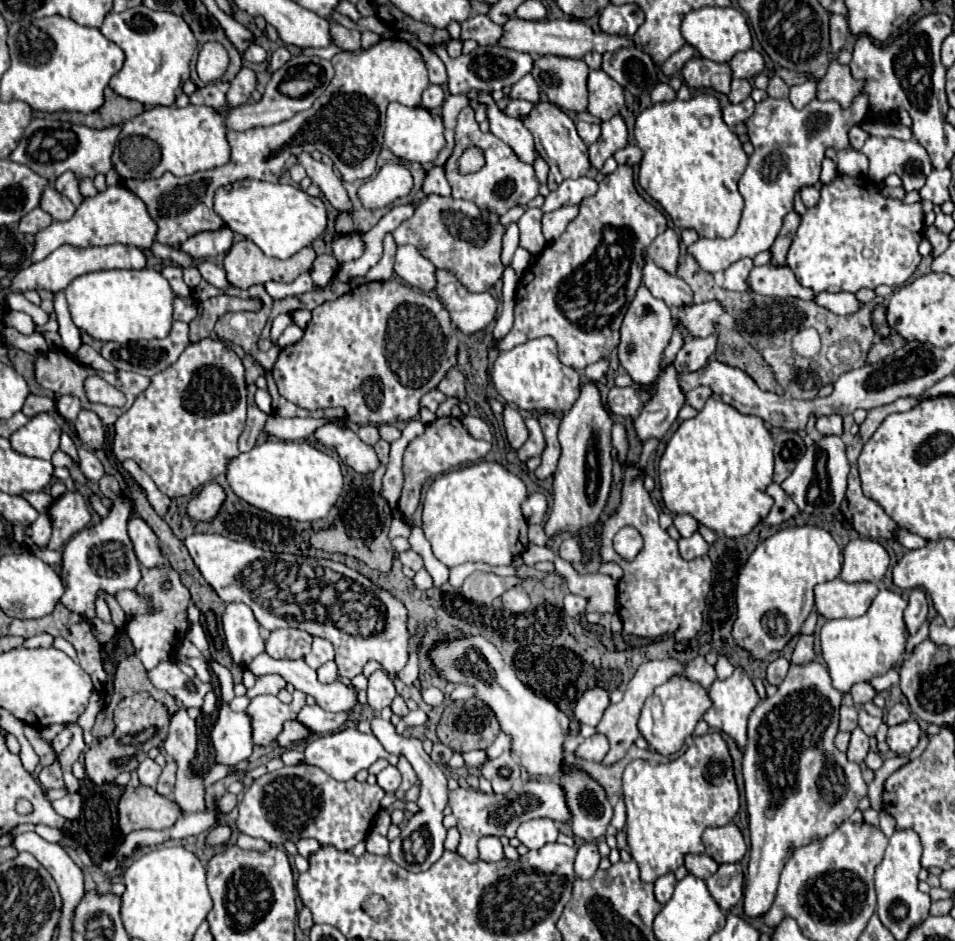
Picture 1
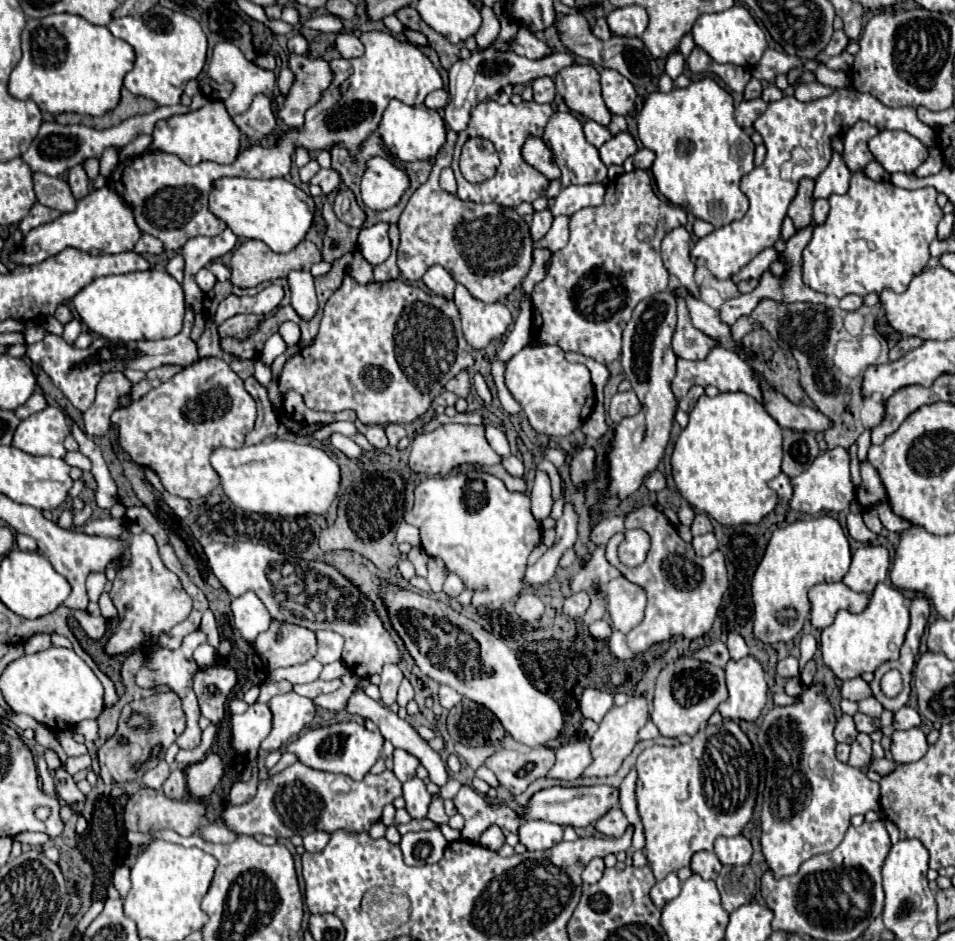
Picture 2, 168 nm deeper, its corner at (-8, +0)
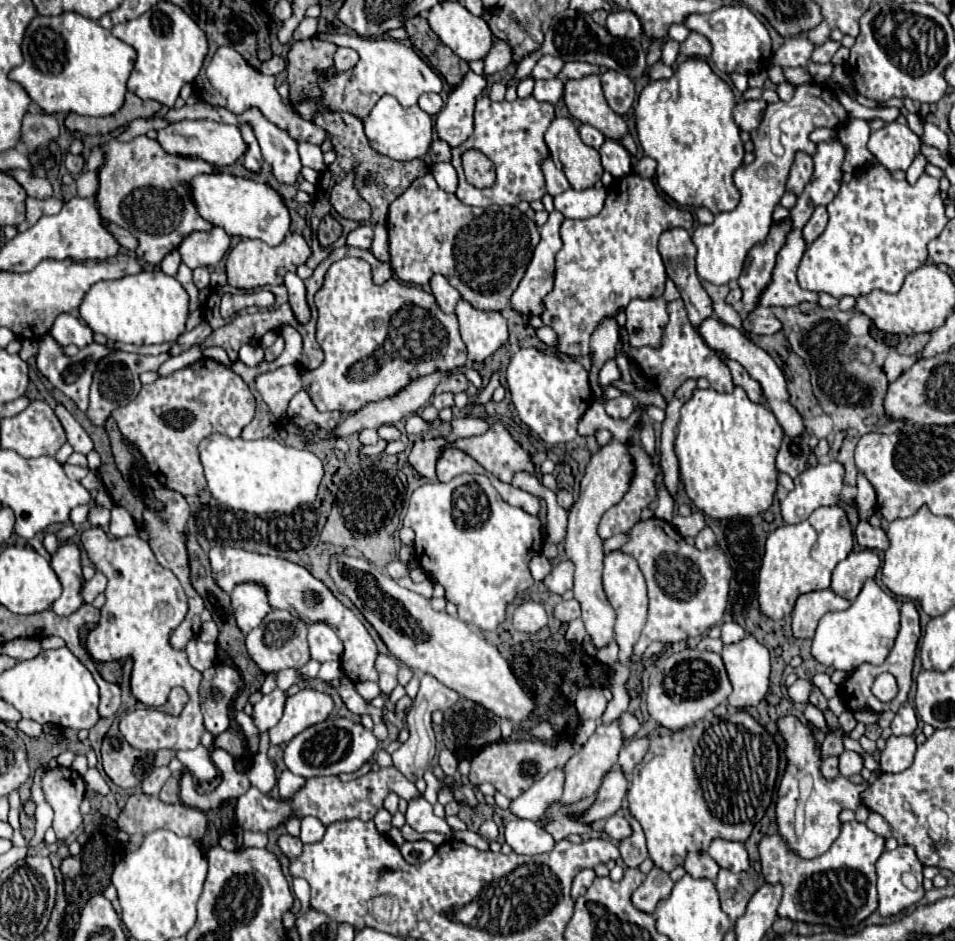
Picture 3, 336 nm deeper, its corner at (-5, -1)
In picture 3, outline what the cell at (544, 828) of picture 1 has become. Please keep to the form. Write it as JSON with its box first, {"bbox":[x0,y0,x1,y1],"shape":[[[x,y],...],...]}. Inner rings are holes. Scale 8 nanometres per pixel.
{"bbox":[505,819,553,855],"shape":[[[513,819],[505,825],[505,841],[515,853],[521,855],[541,855],[553,849],[553,837],[539,827],[535,821]]]}

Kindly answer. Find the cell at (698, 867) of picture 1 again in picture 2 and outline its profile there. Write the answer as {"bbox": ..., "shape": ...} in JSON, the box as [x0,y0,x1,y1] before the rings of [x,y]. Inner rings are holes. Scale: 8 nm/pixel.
{"bbox":[690,852,722,880],"shape":[[[696,852],[692,856],[690,868],[692,868],[694,874],[702,876],[704,880],[716,880],[716,876],[722,870],[722,864],[720,864],[720,860],[716,858],[714,852]]]}

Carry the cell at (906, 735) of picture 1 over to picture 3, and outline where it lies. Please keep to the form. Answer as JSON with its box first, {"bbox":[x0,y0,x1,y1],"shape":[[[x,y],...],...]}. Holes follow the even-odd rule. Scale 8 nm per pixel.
{"bbox":[881,737,915,773],"shape":[[[889,737],[887,747],[881,753],[881,771],[883,773],[901,773],[911,767],[915,757],[915,739],[913,737]]]}

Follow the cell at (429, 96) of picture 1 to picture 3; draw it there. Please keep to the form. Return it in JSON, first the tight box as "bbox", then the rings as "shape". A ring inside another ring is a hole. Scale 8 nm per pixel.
{"bbox":[419,93,443,117],"shape":[[[423,93],[423,95],[419,97],[419,107],[421,107],[427,115],[435,117],[435,115],[443,109],[443,99],[441,99],[441,95],[437,95],[437,93]]]}

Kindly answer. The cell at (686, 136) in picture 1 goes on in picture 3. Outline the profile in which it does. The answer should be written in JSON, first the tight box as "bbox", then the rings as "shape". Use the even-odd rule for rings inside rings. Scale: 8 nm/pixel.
{"bbox":[635,57,745,213],"shape":[[[689,57],[683,61],[671,79],[651,81],[639,95],[635,107],[637,137],[647,157],[657,161],[657,185],[679,205],[707,207],[713,213],[737,207],[739,193],[733,183],[733,171],[741,165],[745,149],[739,137],[739,127],[733,121],[735,97],[731,87],[709,67],[705,59]]]}

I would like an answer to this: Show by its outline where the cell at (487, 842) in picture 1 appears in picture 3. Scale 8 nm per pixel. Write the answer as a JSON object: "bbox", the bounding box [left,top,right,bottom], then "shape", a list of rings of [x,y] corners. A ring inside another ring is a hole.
{"bbox":[479,821,499,841],"shape":[[[483,821],[481,823],[481,827],[479,827],[479,835],[483,837],[483,839],[487,839],[487,841],[491,841],[491,839],[497,839],[497,835],[499,835],[499,831],[497,831],[497,825],[495,825],[495,821]]]}

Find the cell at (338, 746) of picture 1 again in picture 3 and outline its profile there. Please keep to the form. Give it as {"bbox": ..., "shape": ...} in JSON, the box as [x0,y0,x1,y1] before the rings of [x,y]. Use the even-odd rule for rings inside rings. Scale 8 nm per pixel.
{"bbox":[285,717,379,777],"shape":[[[329,717],[323,723],[311,725],[309,729],[295,735],[285,747],[285,765],[291,773],[301,777],[319,777],[319,775],[339,775],[353,773],[365,765],[377,751],[379,741],[373,731],[365,729],[361,723],[353,723],[343,717]]]}

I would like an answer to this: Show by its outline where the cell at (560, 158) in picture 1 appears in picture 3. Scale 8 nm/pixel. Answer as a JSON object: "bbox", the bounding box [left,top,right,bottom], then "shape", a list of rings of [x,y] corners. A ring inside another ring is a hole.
{"bbox":[545,119,601,189],"shape":[[[555,119],[545,133],[547,147],[555,165],[567,175],[573,189],[593,187],[601,175],[601,159],[593,147],[587,147],[571,119]]]}

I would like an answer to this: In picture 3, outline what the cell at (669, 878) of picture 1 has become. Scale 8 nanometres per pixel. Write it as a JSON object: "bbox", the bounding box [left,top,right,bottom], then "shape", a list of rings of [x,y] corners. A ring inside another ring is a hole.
{"bbox":[631,867,673,913],"shape":[[[653,867],[653,869],[647,873],[647,879],[645,879],[645,881],[635,889],[635,893],[631,895],[631,903],[633,903],[633,907],[637,907],[639,911],[653,913],[657,901],[669,897],[671,889],[673,889],[673,881],[671,881],[669,873],[665,873],[665,871],[659,869],[659,867]]]}

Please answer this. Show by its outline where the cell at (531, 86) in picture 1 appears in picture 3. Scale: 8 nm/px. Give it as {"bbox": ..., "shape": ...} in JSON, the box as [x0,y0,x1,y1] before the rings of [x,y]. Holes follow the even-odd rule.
{"bbox":[533,79,563,103],"shape":[[[549,79],[549,81],[535,81],[535,91],[533,97],[537,101],[547,101],[547,103],[557,103],[563,97],[563,81],[561,79]]]}

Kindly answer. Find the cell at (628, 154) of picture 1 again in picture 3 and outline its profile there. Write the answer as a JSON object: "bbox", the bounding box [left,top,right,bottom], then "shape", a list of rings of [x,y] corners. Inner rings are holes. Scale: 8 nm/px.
{"bbox":[633,157,657,179],"shape":[[[643,157],[643,159],[639,159],[639,161],[633,165],[633,171],[635,171],[637,175],[645,177],[645,179],[653,179],[653,177],[655,177],[655,167],[657,167],[657,163],[655,163],[653,159]]]}

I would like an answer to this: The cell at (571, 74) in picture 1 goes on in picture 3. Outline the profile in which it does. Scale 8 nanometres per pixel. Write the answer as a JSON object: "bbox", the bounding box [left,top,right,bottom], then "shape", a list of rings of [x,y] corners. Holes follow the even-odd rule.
{"bbox":[563,75,629,141],"shape":[[[599,75],[567,81],[563,99],[577,121],[597,127],[607,139],[621,141],[629,133],[623,117],[607,105]]]}

